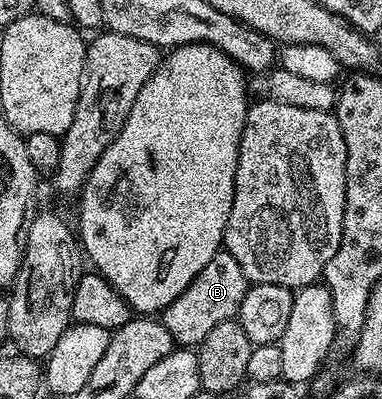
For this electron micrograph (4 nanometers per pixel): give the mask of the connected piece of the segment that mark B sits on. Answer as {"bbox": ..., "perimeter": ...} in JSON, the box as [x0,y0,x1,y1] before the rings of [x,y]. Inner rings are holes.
{"bbox":[163,250,250,349],"perimeter":[[[220,250],[207,261],[206,267],[200,271],[199,277],[171,301],[171,305],[163,312],[163,322],[167,333],[171,333],[174,344],[189,349],[199,345],[219,321],[236,319],[239,309],[243,305],[243,297],[250,289],[250,282],[246,279],[243,269],[239,269],[239,261],[231,257],[227,250]]]}

